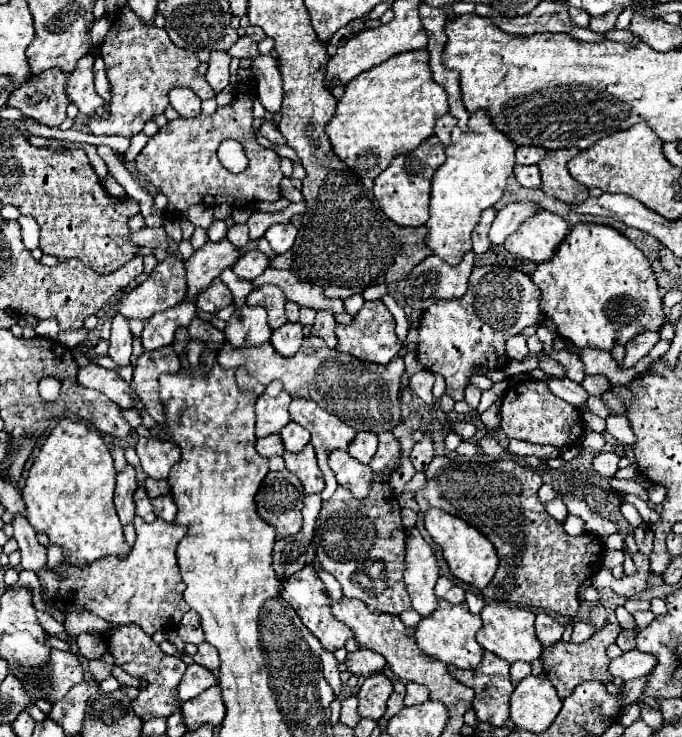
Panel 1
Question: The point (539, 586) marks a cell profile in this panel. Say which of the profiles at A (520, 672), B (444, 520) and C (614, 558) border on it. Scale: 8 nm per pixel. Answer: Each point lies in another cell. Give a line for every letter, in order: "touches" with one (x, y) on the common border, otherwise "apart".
A: apart
B: touches (478, 531)
C: touches (602, 558)

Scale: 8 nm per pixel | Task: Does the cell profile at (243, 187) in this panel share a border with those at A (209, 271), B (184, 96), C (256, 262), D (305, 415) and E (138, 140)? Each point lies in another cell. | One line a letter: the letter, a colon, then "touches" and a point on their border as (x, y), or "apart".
A: apart
B: touches (189, 117)
C: apart
D: apart
E: touches (141, 149)

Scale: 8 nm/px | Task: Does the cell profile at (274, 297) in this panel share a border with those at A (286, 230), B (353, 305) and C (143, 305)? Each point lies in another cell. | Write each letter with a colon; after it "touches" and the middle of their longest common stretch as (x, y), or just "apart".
A: apart
B: apart
C: apart

